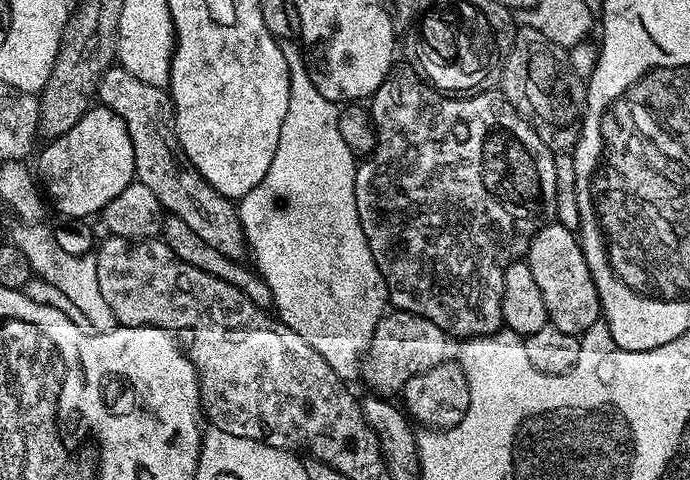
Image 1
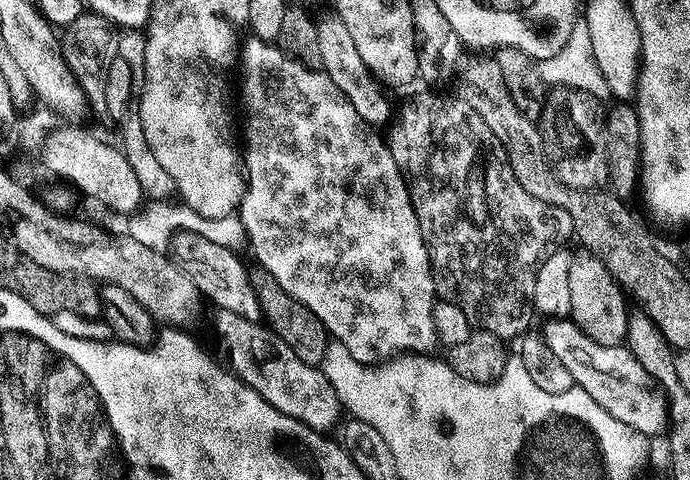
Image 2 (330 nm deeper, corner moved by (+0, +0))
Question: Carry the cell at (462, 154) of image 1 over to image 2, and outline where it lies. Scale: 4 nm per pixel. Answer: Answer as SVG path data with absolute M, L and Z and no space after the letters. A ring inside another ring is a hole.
M428 92L414 97L401 114L399 111L391 128L392 134L391 136L389 134L386 143L392 151L394 162L400 167L401 174L404 175L404 181L408 184L408 193L412 199L414 214L418 218L418 226L422 230L424 241L428 247L428 257L432 263L432 276L436 279L436 291L439 299L450 300L453 304L457 304L468 316L471 324L481 332L494 334L505 342L523 337L531 329L528 327L532 324L532 308L534 312L534 305L538 300L540 267L550 258L550 254L556 252L557 248L548 248L548 244L536 244L536 236L532 236L532 220L528 220L528 212L532 212L532 204L537 204L539 201L519 185L508 161L507 150L504 148L503 142L496 137L494 131L490 130L490 126L487 125L481 114L471 108L467 99L447 100L444 96L431 96Z

